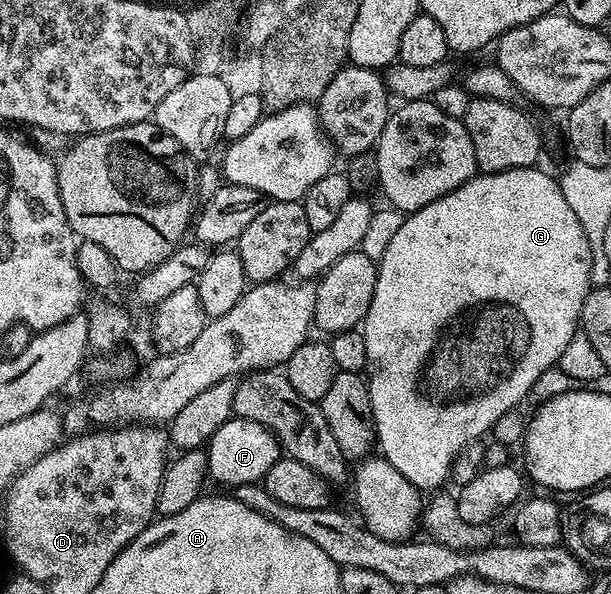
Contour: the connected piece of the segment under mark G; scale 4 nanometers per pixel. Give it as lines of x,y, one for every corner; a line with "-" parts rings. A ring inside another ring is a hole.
535,166
513,168
496,174
476,173
461,188
433,200
433,204
425,204
425,208
412,210
404,217
401,228
397,228
389,248
385,248
385,256
377,263
379,275
373,292
373,300
369,304
367,317
361,323
365,352
369,363
369,400
373,421
375,421
375,437
382,457
387,459
405,480
428,492
434,486
445,483
451,477
451,466
455,457
470,442
480,441
494,431
497,420
505,416
505,412
516,409
518,403
535,386
535,381
558,363
561,352
565,352
565,344
580,329
579,317
585,296
593,288
591,282
591,252
589,240
577,220
576,213
569,208
568,201
562,195
560,183
550,178
545,171

